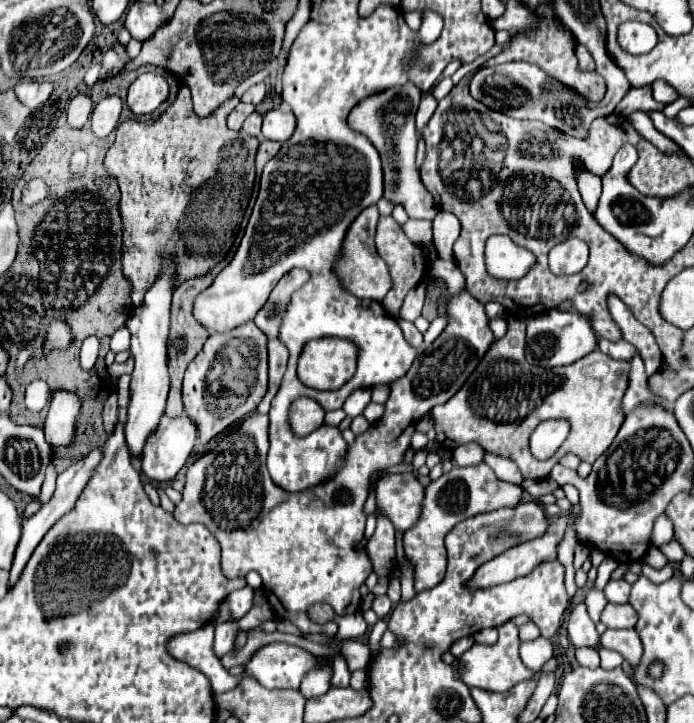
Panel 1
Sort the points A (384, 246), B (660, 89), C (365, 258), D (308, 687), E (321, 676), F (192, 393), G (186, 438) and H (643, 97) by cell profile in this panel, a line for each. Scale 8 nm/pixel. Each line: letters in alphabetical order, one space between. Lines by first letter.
A
B
C
D E
F
G
H

